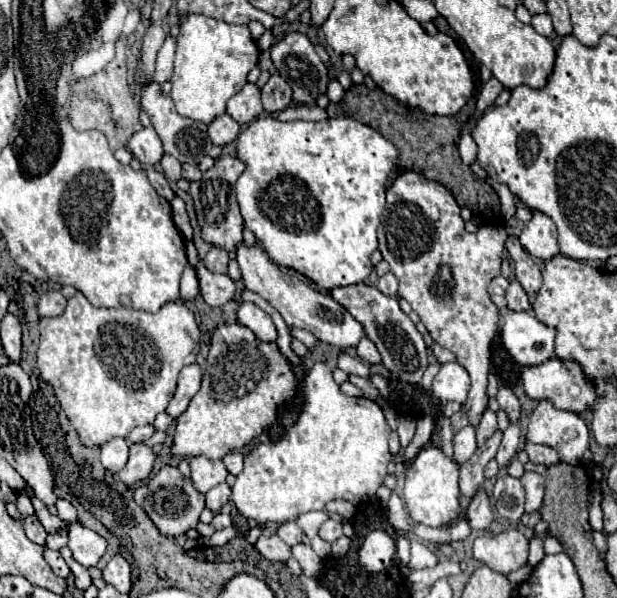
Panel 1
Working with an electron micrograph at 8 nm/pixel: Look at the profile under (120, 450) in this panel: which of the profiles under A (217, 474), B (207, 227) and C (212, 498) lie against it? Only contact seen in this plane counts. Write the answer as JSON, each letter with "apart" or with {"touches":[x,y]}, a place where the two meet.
{"A":"apart","B":"apart","C":"apart"}

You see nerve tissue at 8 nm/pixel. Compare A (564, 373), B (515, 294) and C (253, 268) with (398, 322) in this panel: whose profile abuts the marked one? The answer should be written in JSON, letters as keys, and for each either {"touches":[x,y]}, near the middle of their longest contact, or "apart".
{"A":"apart","B":"apart","C":{"touches":[348,311]}}

